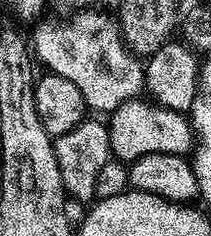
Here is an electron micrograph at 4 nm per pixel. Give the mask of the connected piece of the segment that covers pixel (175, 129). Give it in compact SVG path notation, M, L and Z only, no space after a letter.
M142 97L130 98L116 110L110 111L106 123L112 159L130 164L150 154L190 155L193 150L193 131L188 115L178 110L167 110L151 100L143 101Z

